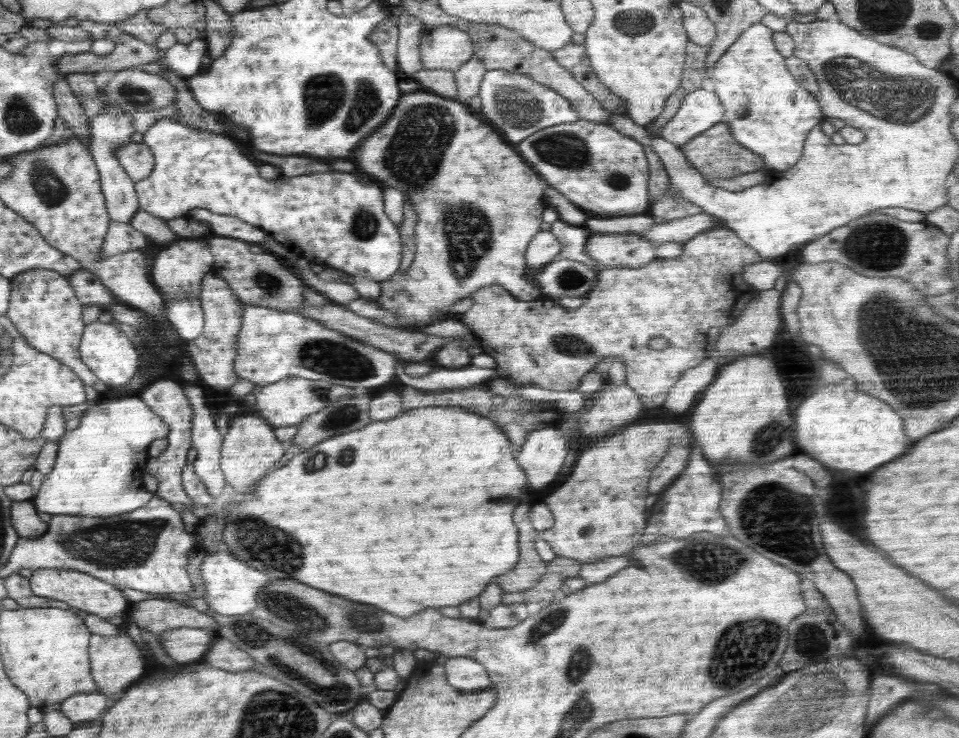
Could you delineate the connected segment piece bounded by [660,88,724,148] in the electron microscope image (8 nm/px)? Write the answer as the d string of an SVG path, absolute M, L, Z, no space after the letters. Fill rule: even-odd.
M698 89L685 95L676 114L662 127L660 137L676 145L686 145L692 137L722 122L724 108L715 91Z

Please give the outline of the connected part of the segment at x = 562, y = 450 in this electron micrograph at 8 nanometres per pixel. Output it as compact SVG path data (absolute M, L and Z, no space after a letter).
M557 426L542 427L528 434L515 459L526 471L533 492L544 492L542 488L550 486L559 478L568 456L568 441Z

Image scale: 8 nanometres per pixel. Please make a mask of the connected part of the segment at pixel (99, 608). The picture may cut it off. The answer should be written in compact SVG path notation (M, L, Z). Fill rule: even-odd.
M36 569L29 579L29 584L35 595L58 599L65 602L68 607L79 608L82 614L94 613L106 619L122 616L122 612L128 608L128 600L122 596L120 589L116 590L109 582L104 582L79 570Z

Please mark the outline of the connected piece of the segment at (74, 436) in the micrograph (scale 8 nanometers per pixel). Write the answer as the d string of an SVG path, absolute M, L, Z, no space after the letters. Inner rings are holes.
M139 396L118 397L108 400L98 400L90 406L80 418L80 426L68 432L64 426L61 407L54 405L50 408L42 428L42 435L46 442L60 440L54 469L46 474L36 496L31 501L38 511L44 514L66 514L68 516L82 516L82 518L106 518L119 516L141 509L154 498L154 492L145 486L146 450L148 446L158 440L167 438L170 425L164 422L153 409Z

